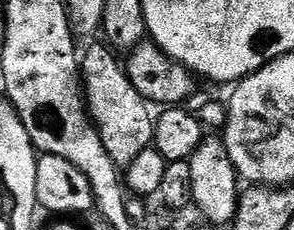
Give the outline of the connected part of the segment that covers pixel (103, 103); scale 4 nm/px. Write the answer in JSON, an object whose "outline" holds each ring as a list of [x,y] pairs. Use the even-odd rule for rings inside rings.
{"outline":[[[90,43],[80,61],[84,100],[103,147],[119,168],[126,168],[143,151],[150,149],[155,138],[155,124],[150,105],[133,87],[118,55],[106,43]]]}

